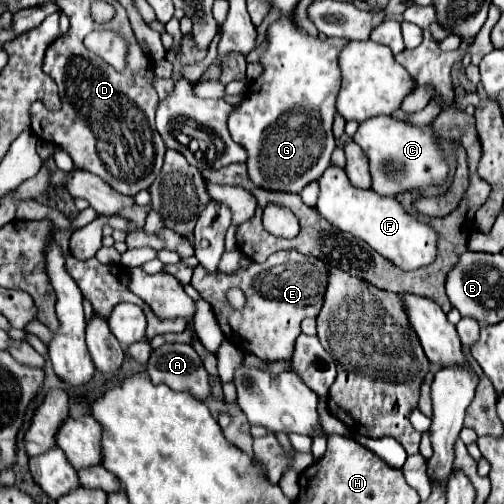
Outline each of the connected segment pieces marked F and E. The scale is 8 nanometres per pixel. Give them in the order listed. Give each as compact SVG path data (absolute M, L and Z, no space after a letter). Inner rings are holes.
M330 166L320 178L318 212L328 218L338 230L350 232L356 238L368 242L378 254L390 260L400 270L418 270L434 262L438 254L438 234L432 226L412 218L396 198L380 196L374 190L360 190L350 184L346 172L338 166Z
M286 250L272 254L262 264L252 262L248 268L242 268L230 276L222 272L208 272L204 266L196 266L190 284L206 302L212 304L216 322L232 346L244 354L258 356L262 362L276 362L290 360L294 356L294 344L300 336L300 322L308 316L318 316L324 302L322 294L326 290L326 278L326 262ZM234 286L246 294L246 306L242 310L228 306L226 290Z

